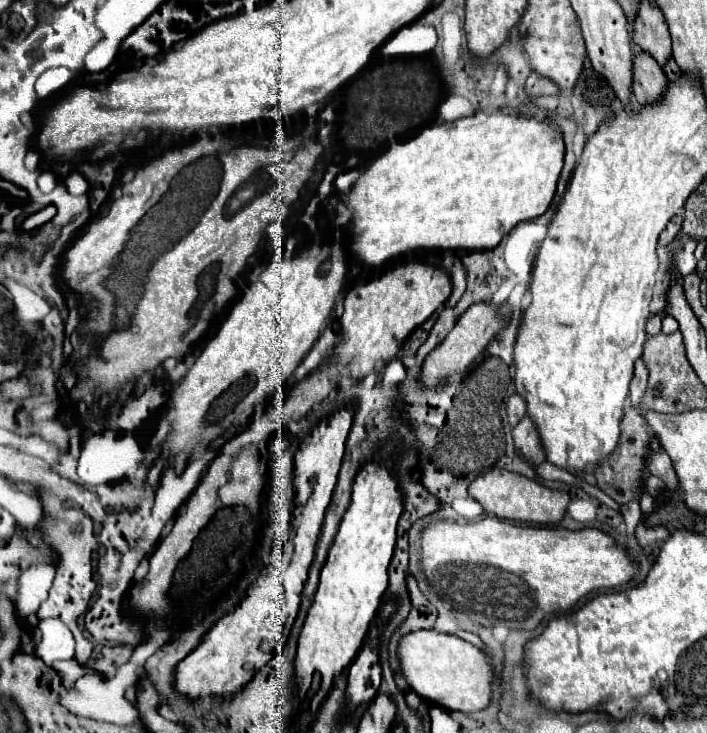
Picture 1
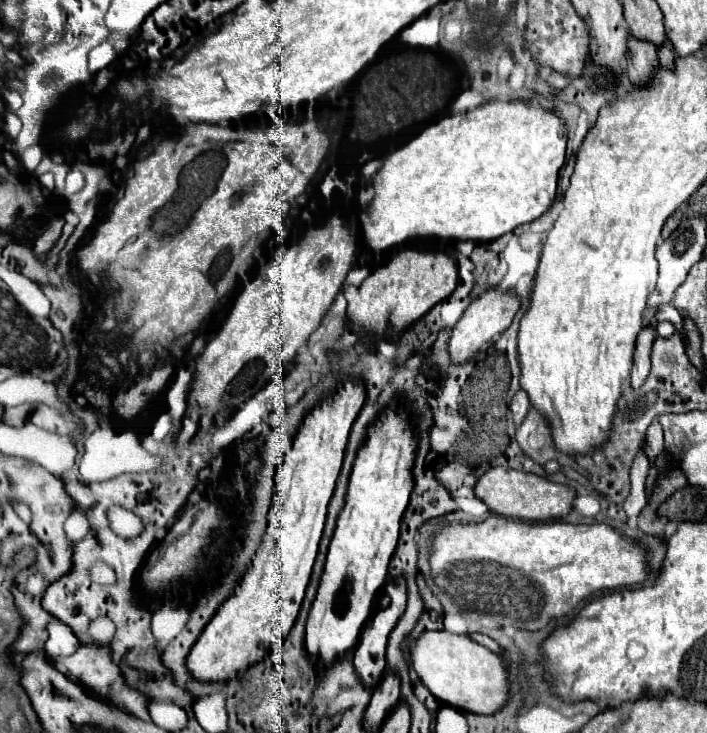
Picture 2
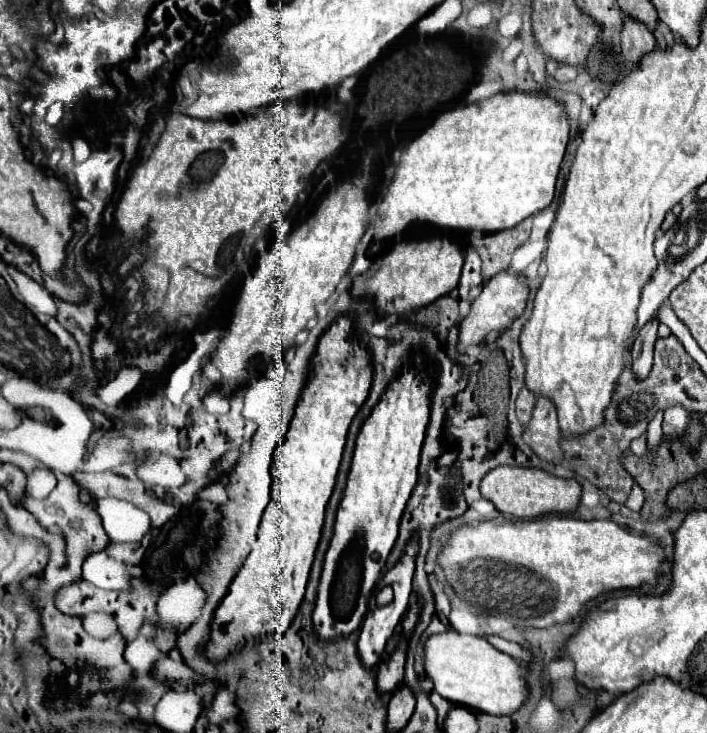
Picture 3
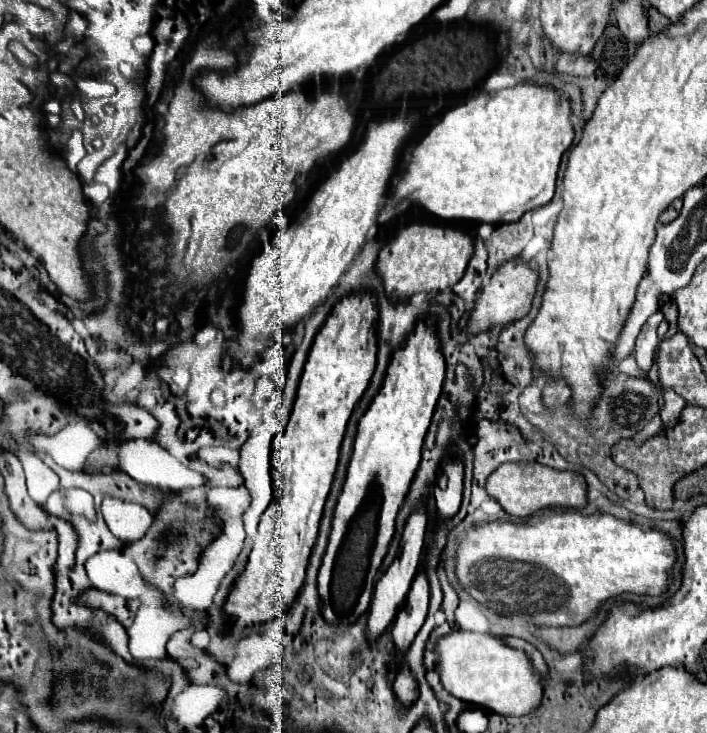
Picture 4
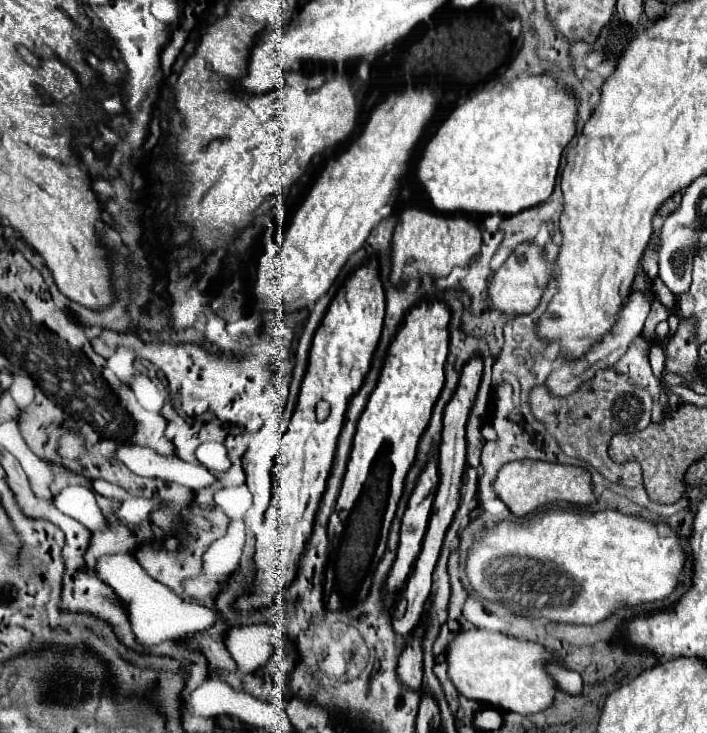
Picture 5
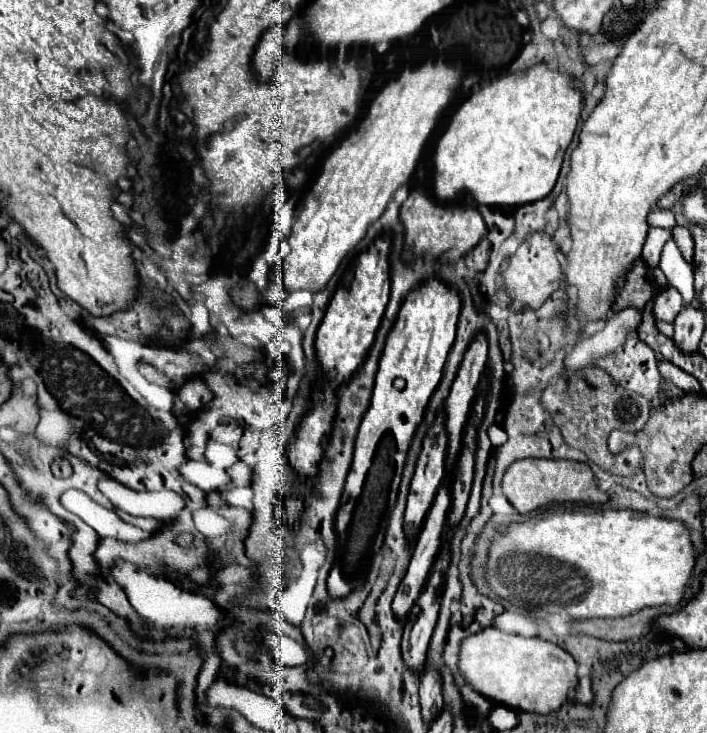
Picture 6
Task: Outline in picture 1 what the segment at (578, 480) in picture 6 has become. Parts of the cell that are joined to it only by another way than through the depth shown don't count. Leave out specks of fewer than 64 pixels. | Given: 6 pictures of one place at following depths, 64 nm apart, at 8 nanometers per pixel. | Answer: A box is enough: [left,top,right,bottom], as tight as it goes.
[470,468,570,524]

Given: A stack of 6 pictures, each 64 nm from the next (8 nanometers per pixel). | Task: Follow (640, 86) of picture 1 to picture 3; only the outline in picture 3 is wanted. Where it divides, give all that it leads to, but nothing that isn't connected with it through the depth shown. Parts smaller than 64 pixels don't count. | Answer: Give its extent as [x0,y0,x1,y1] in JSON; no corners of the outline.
[622,14,656,68]

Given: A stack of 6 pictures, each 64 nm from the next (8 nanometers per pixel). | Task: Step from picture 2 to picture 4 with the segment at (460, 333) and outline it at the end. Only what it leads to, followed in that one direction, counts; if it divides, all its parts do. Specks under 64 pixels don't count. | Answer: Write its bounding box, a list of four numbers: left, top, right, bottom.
[466,256,538,334]

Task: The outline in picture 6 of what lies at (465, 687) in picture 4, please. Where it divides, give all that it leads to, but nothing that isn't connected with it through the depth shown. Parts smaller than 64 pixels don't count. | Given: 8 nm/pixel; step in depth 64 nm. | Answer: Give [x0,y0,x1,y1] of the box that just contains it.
[460,628,578,714]

